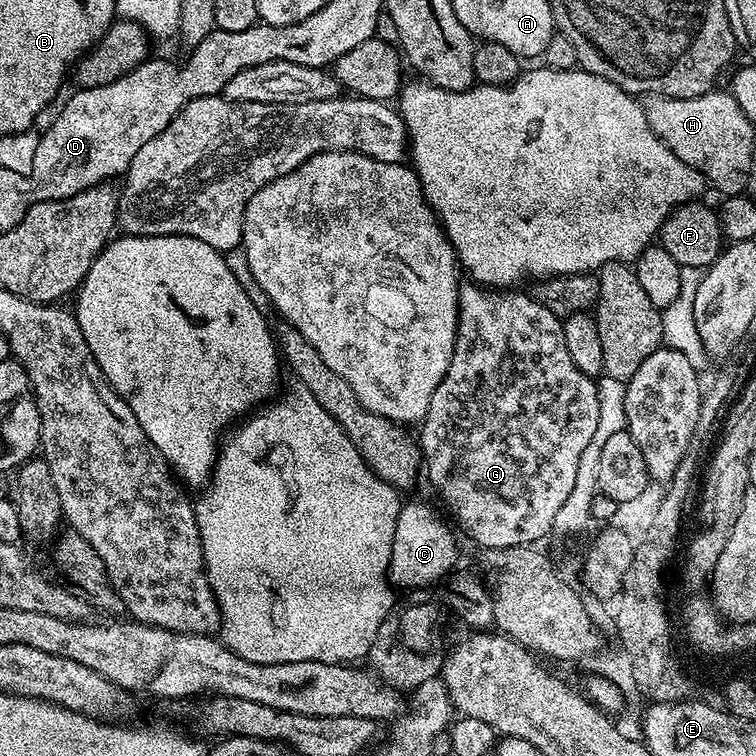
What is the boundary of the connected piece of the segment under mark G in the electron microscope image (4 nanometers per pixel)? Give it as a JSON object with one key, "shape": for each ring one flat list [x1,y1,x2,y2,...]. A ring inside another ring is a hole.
{"shape":[[475,282,460,284,458,290,458,318,456,319,456,349,452,355,450,366,446,370,446,378,434,390,434,398,430,398,430,406,426,410,419,425,418,443,422,453,422,464,426,469,426,480,436,487,438,495,444,499,452,516,468,531,474,543,486,548,522,548,535,545,544,535,549,535,554,526,554,518,558,509,566,506,566,498,570,498,570,490,574,490,574,478,578,478,578,462,582,462,582,450,590,446,590,438,594,438,594,430,598,430,598,390,597,381,586,375,570,358,570,350,566,350,566,338,561,317,550,314,543,302,535,295,520,290,497,290,481,286]]}

